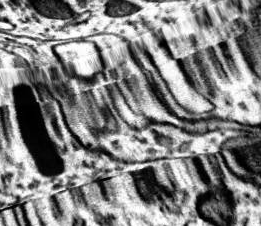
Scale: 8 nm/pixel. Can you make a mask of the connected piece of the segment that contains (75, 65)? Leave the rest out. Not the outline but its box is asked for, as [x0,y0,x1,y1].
[54,41,102,79]

